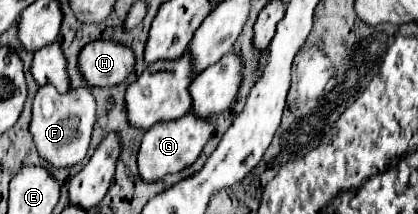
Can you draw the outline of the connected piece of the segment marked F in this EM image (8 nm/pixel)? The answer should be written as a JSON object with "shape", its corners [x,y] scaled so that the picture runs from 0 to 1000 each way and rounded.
{"shape":[[[96,407],[77,472],[77,565],[72,621],[81,678],[100,743],[129,780],[172,780],[196,762],[220,650],[220,593],[230,565],[230,481],[211,407],[172,416],[163,435],[139,435],[129,407]]]}

